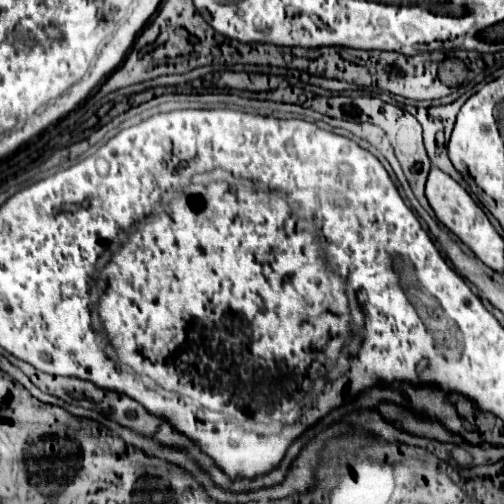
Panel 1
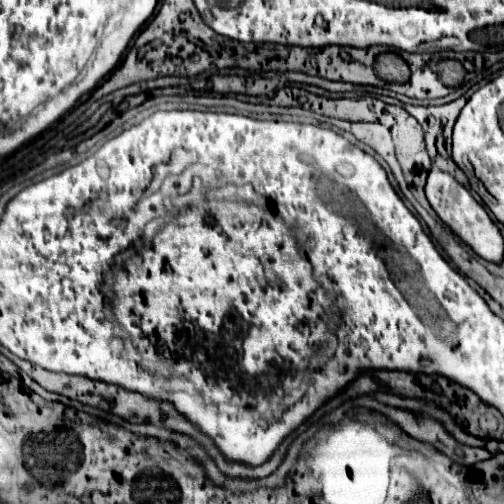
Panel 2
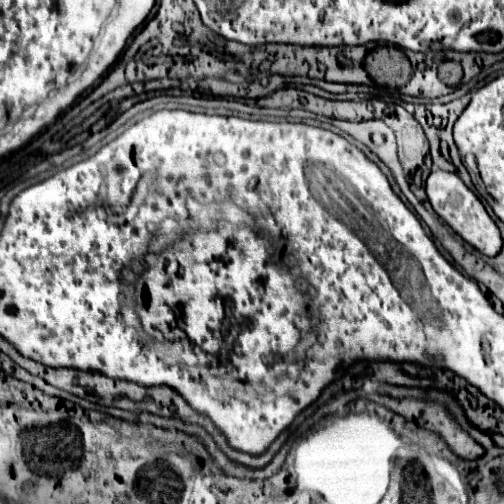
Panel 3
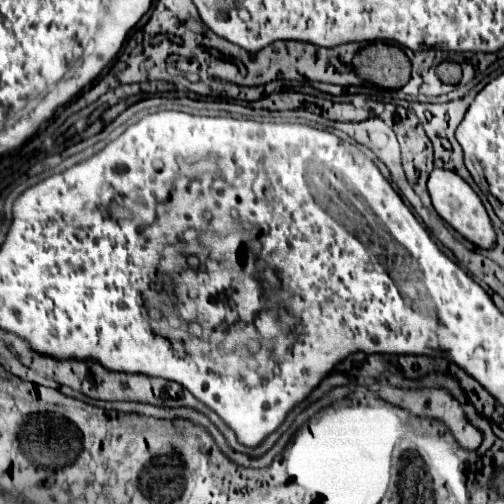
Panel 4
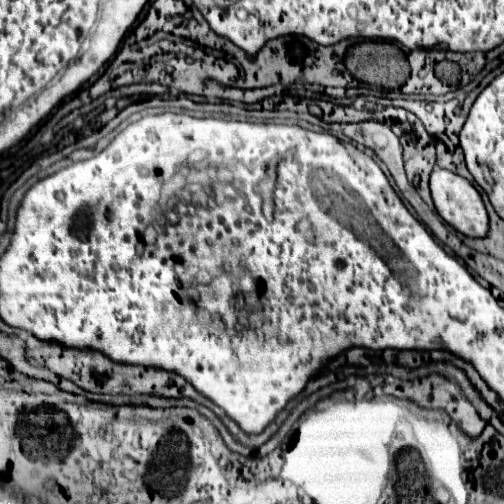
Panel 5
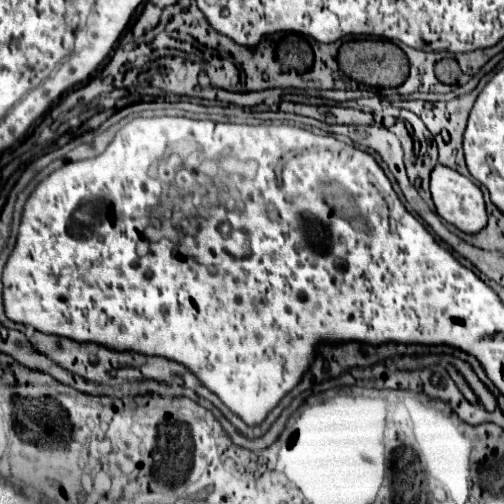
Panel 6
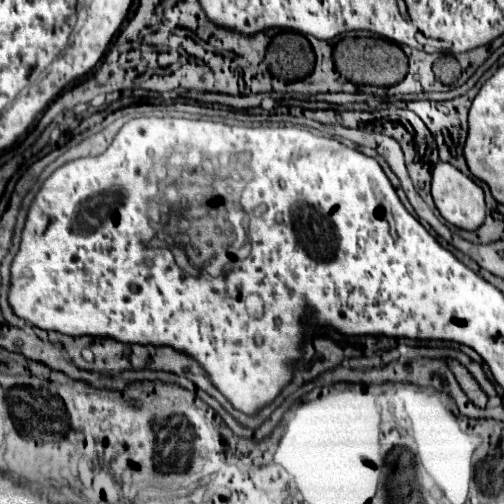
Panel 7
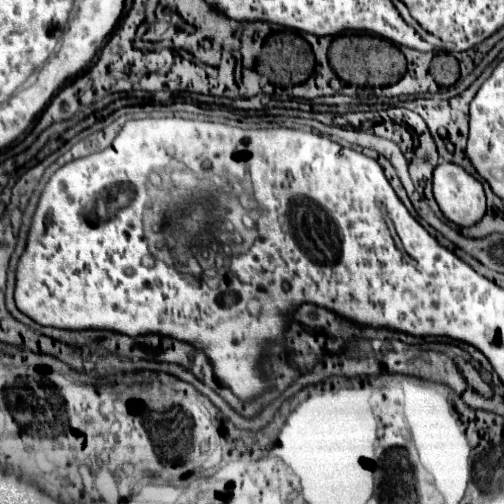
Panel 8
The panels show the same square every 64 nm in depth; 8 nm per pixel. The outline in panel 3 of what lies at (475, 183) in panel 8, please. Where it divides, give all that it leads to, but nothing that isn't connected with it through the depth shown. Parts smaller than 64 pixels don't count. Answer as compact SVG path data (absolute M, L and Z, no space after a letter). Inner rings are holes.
M432 170L432 174L426 180L426 194L434 212L470 246L474 246L478 252L486 256L496 256L500 252L502 238L500 238L498 226L492 222L484 204L478 200L478 196L460 180L460 176L446 170Z

